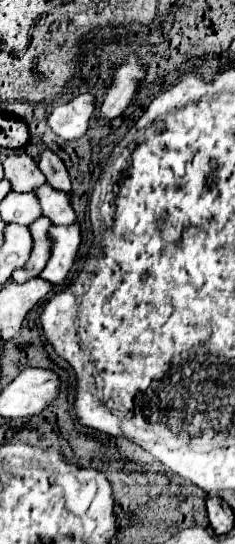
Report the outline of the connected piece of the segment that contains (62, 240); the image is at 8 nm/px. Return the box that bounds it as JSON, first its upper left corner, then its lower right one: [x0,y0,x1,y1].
[39,224,81,284]

